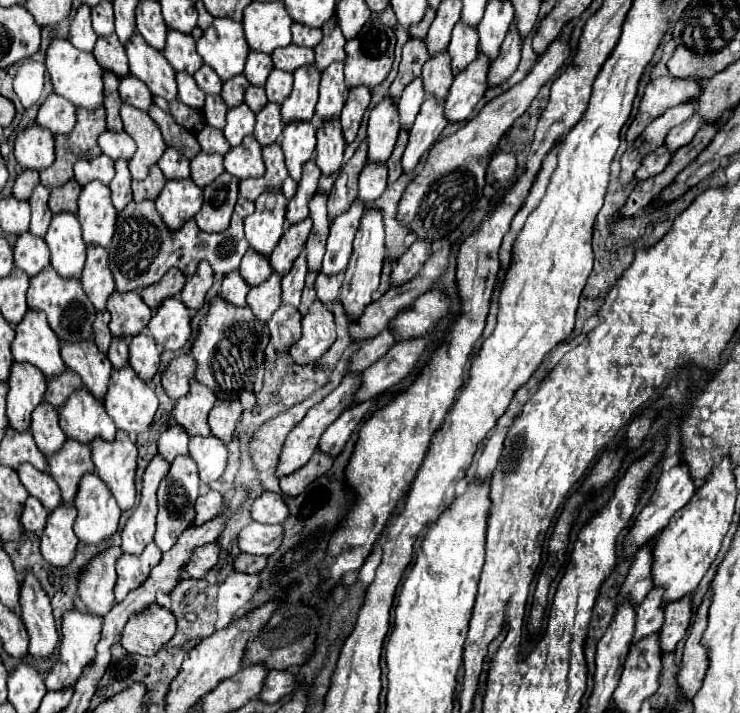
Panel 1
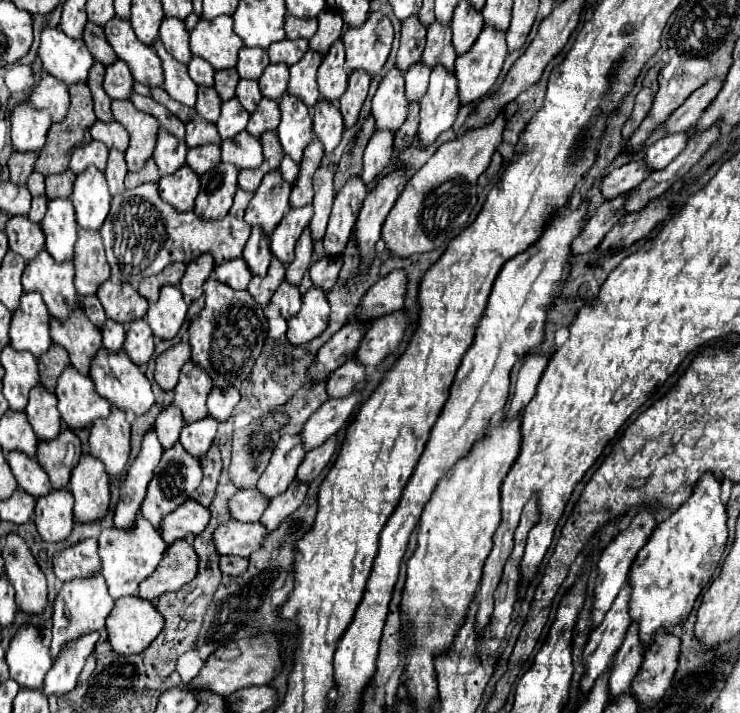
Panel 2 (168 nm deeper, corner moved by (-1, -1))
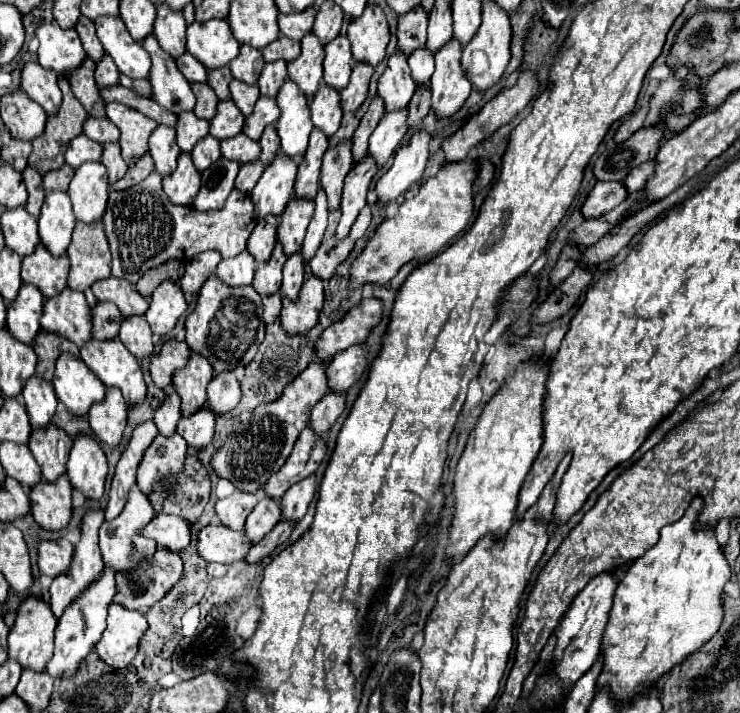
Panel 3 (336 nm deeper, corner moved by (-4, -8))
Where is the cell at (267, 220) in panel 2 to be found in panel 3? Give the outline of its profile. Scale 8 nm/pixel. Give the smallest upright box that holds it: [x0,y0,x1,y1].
[250,158,296,218]

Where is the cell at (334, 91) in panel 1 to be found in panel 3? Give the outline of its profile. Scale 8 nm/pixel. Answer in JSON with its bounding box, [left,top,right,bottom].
[324,36,352,92]

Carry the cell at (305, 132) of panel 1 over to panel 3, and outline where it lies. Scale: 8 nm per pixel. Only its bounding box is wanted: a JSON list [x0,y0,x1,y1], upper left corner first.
[276,80,312,156]

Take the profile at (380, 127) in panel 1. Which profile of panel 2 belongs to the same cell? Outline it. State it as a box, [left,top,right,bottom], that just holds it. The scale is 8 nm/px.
[373,67,407,131]

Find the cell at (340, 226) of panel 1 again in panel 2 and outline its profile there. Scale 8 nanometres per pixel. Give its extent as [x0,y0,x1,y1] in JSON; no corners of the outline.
[323,177,367,257]

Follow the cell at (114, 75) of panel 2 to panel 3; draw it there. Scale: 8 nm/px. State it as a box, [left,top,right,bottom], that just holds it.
[96,54,120,88]

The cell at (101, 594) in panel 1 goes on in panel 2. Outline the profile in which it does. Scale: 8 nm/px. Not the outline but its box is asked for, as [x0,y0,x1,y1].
[53,539,101,581]

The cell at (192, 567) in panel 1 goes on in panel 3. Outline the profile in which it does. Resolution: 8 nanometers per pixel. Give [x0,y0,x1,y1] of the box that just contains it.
[116,546,184,614]

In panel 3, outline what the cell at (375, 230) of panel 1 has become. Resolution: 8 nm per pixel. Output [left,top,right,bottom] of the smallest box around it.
[376,132,428,204]

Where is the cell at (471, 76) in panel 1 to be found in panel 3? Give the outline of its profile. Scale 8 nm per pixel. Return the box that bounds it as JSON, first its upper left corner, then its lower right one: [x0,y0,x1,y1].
[462,2,512,92]

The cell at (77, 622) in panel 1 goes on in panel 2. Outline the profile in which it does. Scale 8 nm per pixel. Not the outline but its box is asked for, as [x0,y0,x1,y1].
[51,575,113,659]

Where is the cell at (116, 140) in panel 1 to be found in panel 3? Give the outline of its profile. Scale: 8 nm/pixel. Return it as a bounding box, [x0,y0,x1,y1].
[84,118,120,144]

